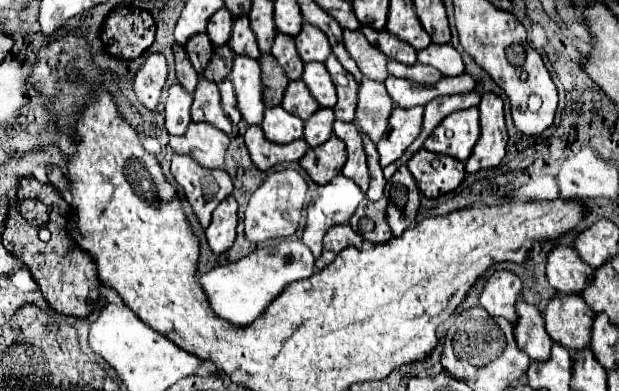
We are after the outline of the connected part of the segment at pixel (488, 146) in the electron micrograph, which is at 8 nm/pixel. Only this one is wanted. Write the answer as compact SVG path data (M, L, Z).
M483 93L483 99L479 103L479 121L481 137L465 163L465 169L469 173L487 167L497 167L499 161L505 157L507 129L503 117L503 101L499 95Z

